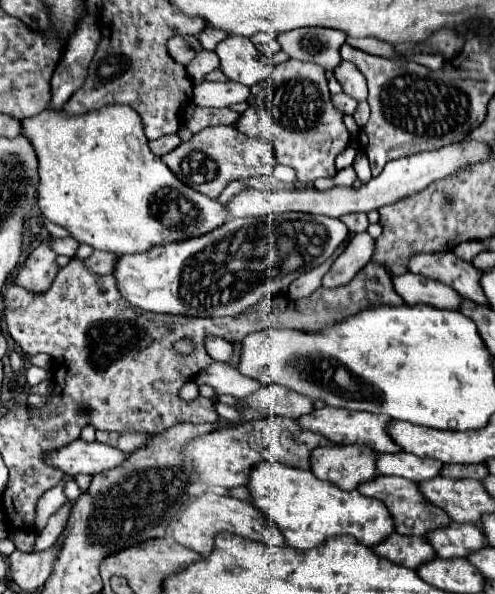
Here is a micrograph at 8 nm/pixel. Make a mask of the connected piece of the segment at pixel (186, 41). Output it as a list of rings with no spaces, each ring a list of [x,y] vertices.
[[[172,36],[168,40],[168,52],[170,52],[170,56],[176,62],[180,62],[182,66],[188,66],[196,58],[196,54],[200,50],[204,50],[204,48],[202,48],[198,36]]]

